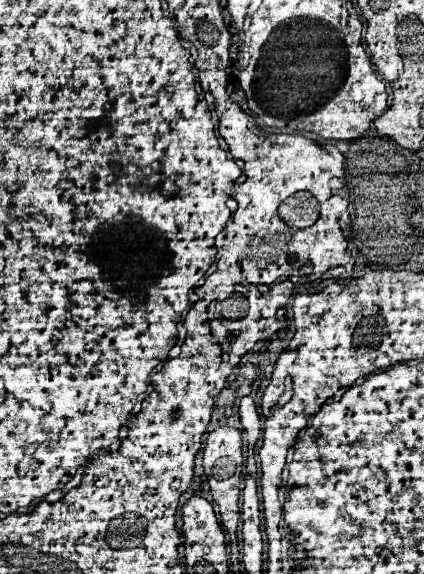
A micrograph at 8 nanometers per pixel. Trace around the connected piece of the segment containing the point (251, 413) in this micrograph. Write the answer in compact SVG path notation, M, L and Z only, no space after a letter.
M243 396L239 402L239 416L241 416L241 426L247 434L247 442L249 448L255 446L255 442L259 440L259 432L261 432L261 422L259 422L259 414L255 408L255 402L251 396Z

